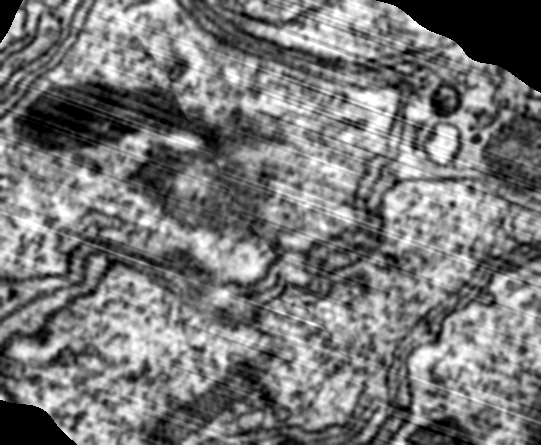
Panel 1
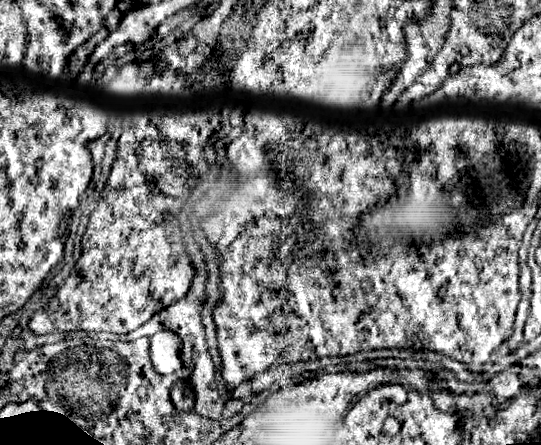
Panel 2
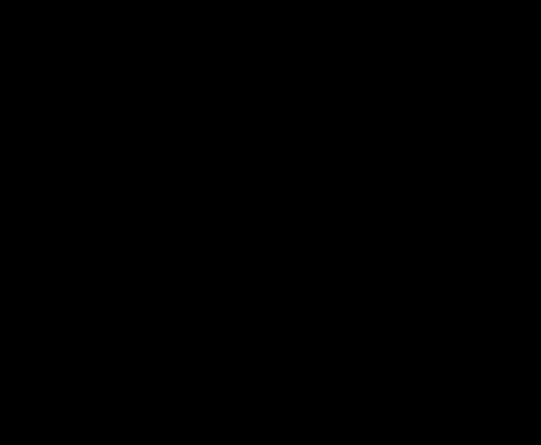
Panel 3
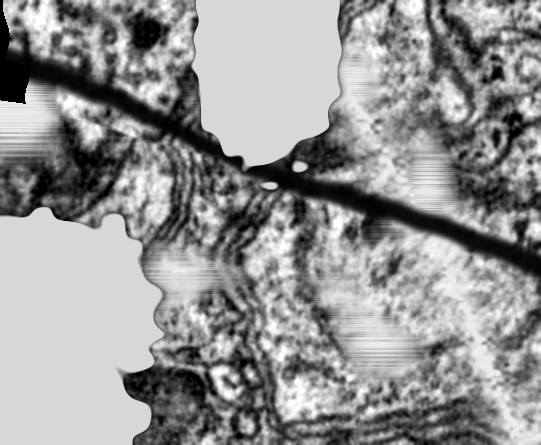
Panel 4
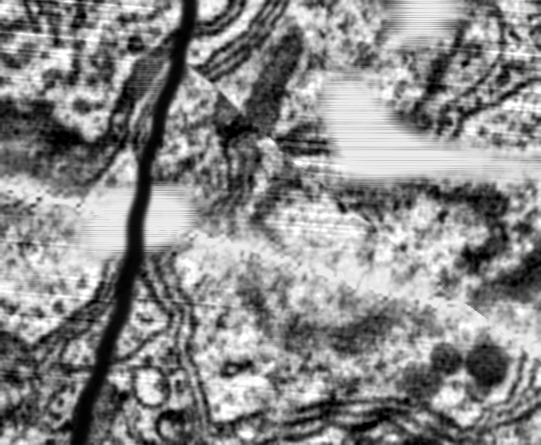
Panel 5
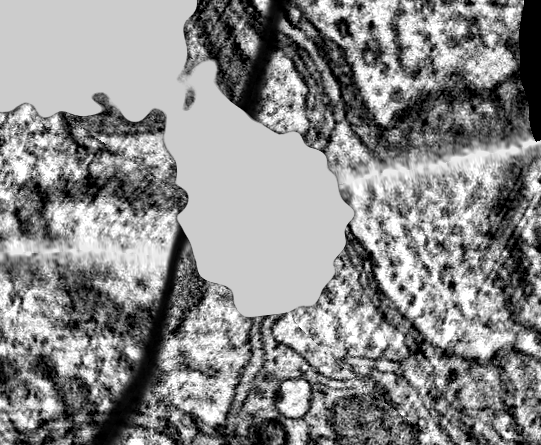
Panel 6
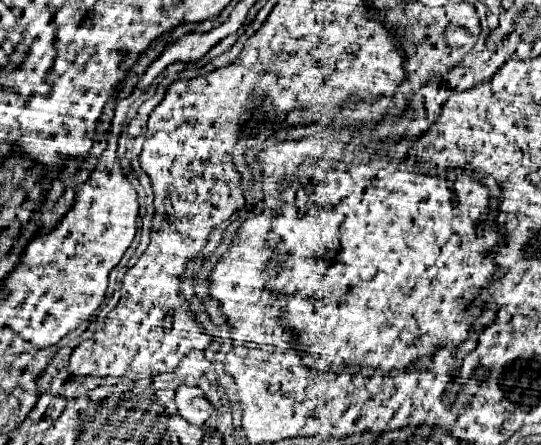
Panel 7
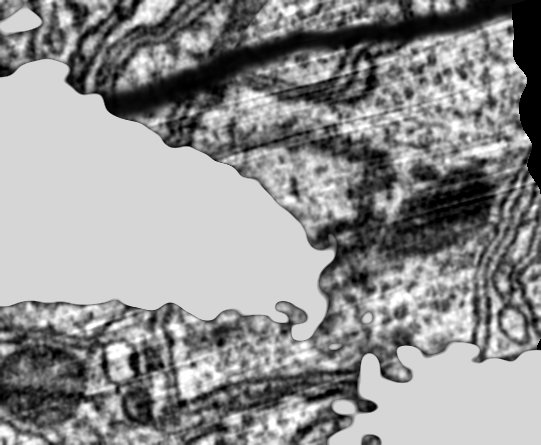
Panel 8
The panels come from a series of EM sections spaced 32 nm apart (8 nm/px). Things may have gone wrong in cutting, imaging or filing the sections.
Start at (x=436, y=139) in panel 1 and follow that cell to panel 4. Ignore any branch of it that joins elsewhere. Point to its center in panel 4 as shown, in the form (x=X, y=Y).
(x=225, y=380)

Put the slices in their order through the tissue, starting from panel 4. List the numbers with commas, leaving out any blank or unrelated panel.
4, 7, 5, 6, 8, 2, 1

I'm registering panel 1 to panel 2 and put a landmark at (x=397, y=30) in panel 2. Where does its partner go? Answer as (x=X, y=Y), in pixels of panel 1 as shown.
(x=54, y=343)

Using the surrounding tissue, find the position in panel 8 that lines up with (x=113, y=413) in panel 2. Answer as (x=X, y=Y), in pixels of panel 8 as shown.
(x=68, y=420)

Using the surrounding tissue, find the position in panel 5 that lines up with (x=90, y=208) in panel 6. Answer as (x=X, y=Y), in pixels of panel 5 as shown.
(x=428, y=222)

